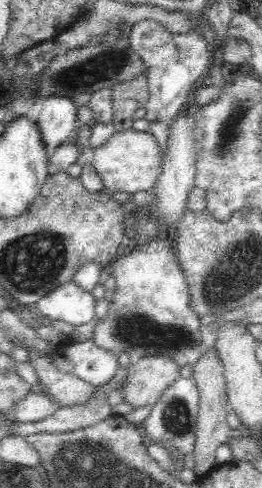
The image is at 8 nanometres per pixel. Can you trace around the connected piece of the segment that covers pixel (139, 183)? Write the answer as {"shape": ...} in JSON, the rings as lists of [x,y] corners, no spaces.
{"shape":[[[123,130],[115,132],[103,146],[95,148],[89,154],[89,164],[97,170],[99,178],[103,180],[103,186],[113,192],[139,192],[157,186],[159,176],[163,174],[163,154],[159,150],[159,144],[153,134],[149,132],[135,132],[135,130]]]}

